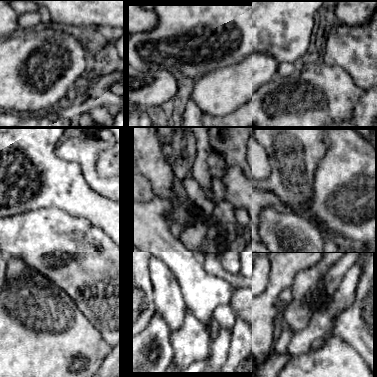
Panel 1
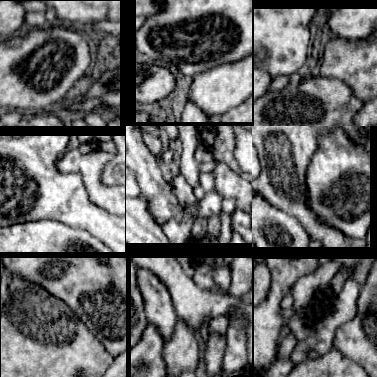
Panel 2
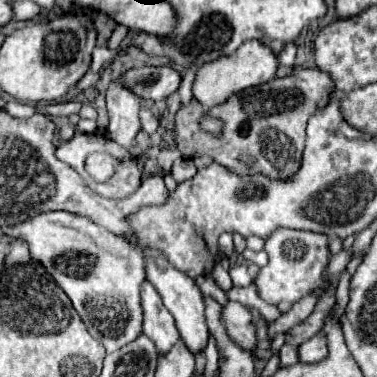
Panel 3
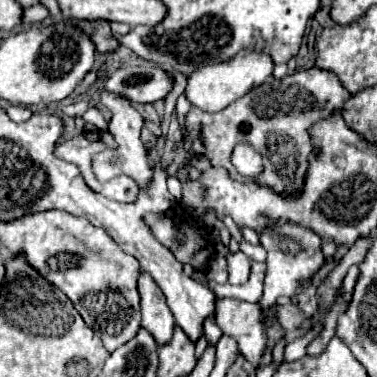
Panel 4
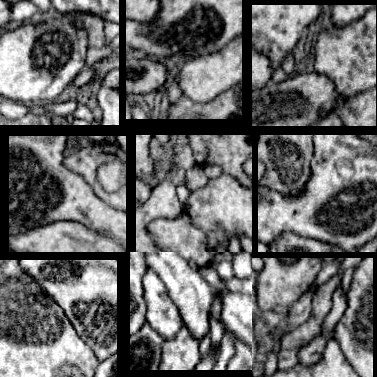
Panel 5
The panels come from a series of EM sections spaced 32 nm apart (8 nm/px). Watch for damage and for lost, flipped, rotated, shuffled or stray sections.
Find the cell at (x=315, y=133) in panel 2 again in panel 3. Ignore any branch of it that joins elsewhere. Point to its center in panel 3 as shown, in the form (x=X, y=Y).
(x=269, y=121)

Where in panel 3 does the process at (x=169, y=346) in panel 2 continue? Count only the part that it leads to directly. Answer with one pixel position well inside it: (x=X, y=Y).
(x=174, y=372)

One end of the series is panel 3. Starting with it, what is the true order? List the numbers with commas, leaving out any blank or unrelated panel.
3, 5, 4, 1, 2

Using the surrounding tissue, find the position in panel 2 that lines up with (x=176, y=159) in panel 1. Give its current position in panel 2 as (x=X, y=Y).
(x=162, y=153)

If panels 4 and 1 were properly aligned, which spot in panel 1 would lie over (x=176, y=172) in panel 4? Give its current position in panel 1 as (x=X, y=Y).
(x=190, y=169)

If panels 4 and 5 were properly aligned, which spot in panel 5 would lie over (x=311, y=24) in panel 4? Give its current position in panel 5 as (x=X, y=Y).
(x=309, y=29)

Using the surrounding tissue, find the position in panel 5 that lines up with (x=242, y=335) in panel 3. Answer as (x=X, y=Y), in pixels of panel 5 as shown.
(x=246, y=327)

